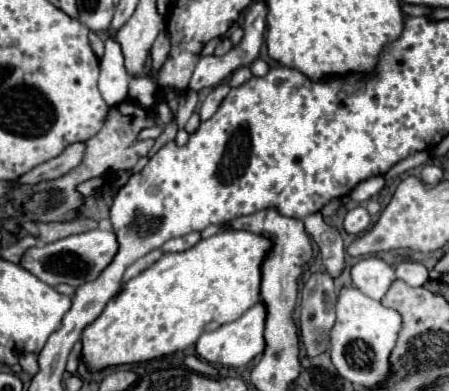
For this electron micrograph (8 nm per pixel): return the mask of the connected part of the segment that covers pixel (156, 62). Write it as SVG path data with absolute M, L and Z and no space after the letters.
M162 31L162 33L156 37L156 41L154 41L152 49L150 49L150 57L152 57L154 71L160 69L160 65L164 63L166 55L168 55L168 49L170 49L170 41L168 41L168 35Z

